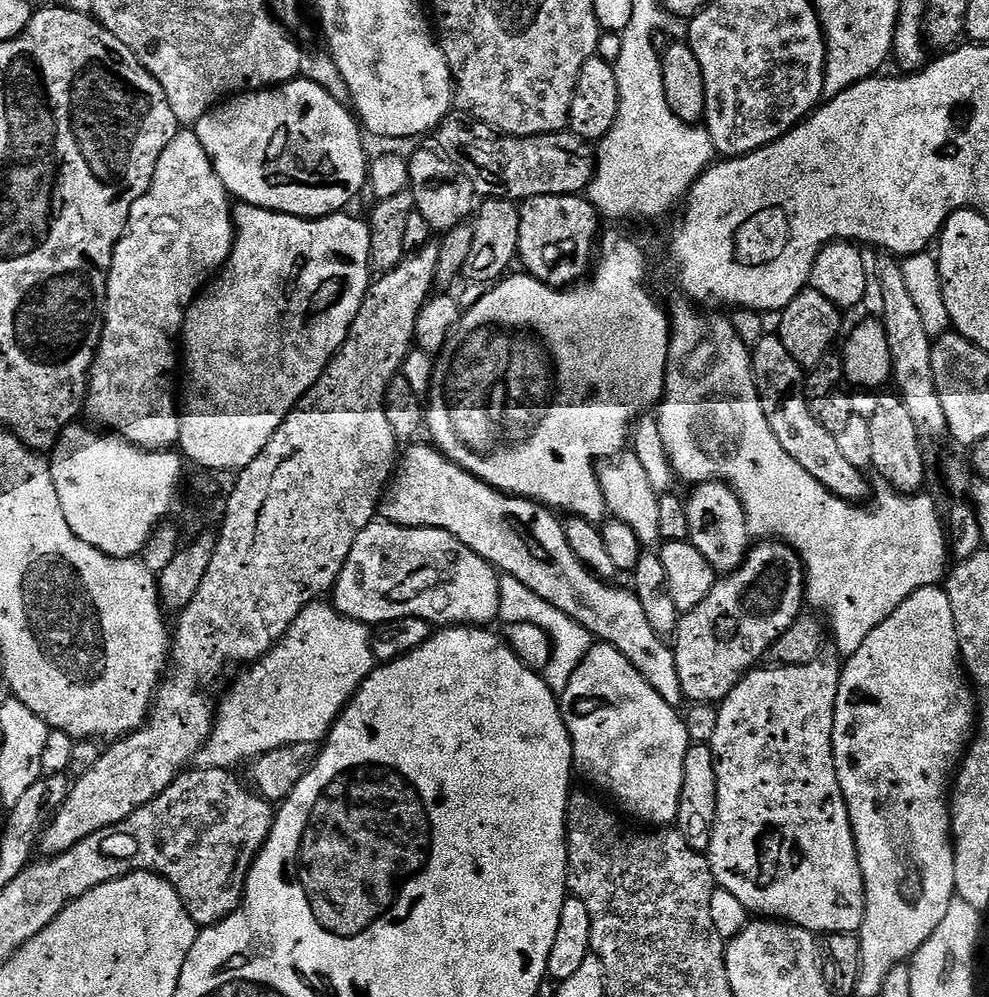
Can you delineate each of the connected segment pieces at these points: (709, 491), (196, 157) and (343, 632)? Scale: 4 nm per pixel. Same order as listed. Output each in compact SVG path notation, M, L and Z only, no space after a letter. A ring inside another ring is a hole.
M708 481L697 485L693 492L691 500L688 500L686 504L688 510L689 543L694 545L695 549L706 558L713 571L720 574L735 572L743 564L744 557L747 556L752 542L748 531L747 516L744 513L740 500L728 485L720 481Z
M177 131L166 150L162 150L152 174L152 185L134 202L124 236L116 244L104 286L102 316L136 316L140 312L140 324L144 328L168 328L172 324L172 328L183 329L188 305L219 273L232 251L234 220L223 195L220 179L213 172L195 131Z
M316 602L316 612L320 612L320 616L316 616L316 620L308 620L308 628L304 628L304 632L312 632L312 628L316 628L316 636L324 632L324 640L328 640L332 648L328 648L328 652L284 652L283 646L277 644L268 655L251 665L247 669L248 676L233 686L232 693L220 704L220 713L215 713L212 734L198 757L203 767L231 769L232 764L239 760L251 762L291 744L319 745L331 732L345 704L351 700L360 683L374 671L378 661L372 655L369 629L360 621L340 615L335 607L324 602ZM336 640L344 640L344 648L336 648Z

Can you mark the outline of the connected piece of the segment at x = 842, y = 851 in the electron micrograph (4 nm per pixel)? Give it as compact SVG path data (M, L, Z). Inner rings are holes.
M828 660L810 662L806 666L757 667L749 671L719 705L716 729L710 740L715 761L716 814L712 824L711 840L708 842L706 857L712 872L713 881L734 898L745 909L756 916L781 920L804 928L813 934L856 934L864 920L864 879L860 874L860 860L856 857L856 842L852 839L852 826L849 822L848 808L840 792L836 778L836 762L832 754L832 731L834 730L834 710L836 694L840 685L842 668L832 668Z

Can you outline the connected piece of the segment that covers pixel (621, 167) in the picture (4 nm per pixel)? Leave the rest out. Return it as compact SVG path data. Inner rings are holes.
M628 32L623 35L620 53L614 59L616 86L619 99L616 120L603 140L599 141L600 157L594 160L594 175L586 189L586 199L601 217L607 212L628 212L628 208L640 208L640 212L660 212L672 196L683 197L696 179L713 163L714 149L703 127L691 128L675 116L673 105L664 97L664 69L661 57L649 37Z

